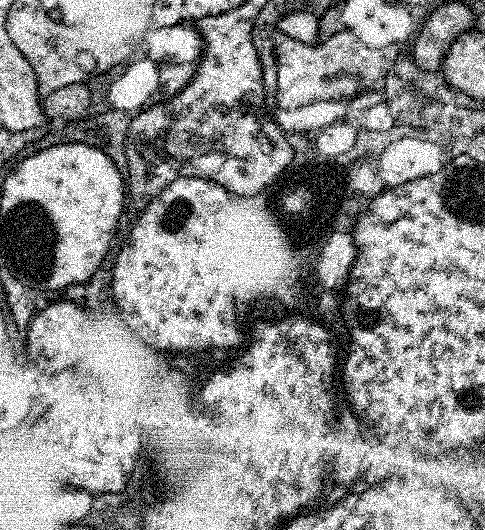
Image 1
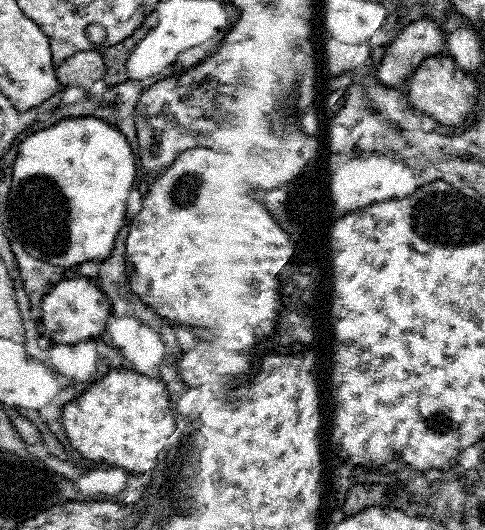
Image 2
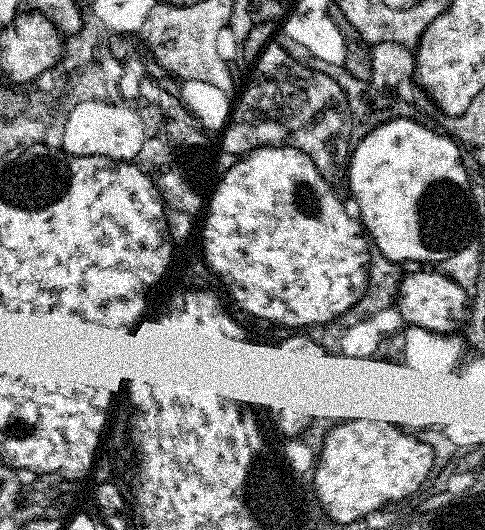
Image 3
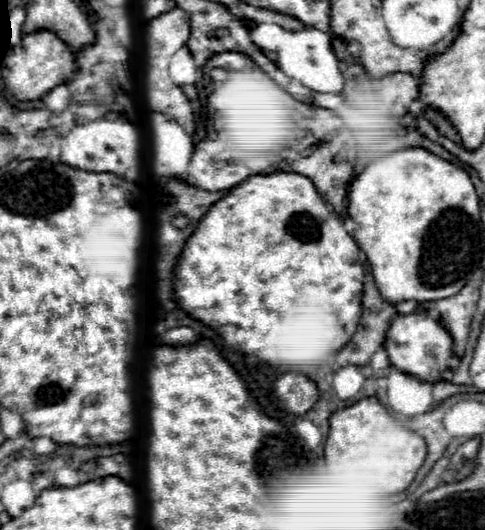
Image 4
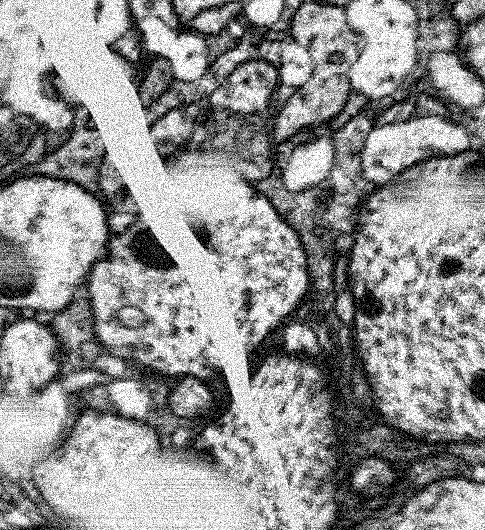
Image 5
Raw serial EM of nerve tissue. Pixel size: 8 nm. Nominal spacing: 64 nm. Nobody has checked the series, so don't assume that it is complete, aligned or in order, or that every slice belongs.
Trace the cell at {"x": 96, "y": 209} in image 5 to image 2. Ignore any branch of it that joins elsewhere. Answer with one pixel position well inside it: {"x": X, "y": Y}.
{"x": 71, "y": 184}

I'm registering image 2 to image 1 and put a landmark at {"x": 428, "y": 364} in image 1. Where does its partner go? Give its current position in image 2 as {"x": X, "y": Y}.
{"x": 391, "y": 388}

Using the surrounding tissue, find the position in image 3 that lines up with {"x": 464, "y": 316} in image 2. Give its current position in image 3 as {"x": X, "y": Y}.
{"x": 6, "y": 276}

